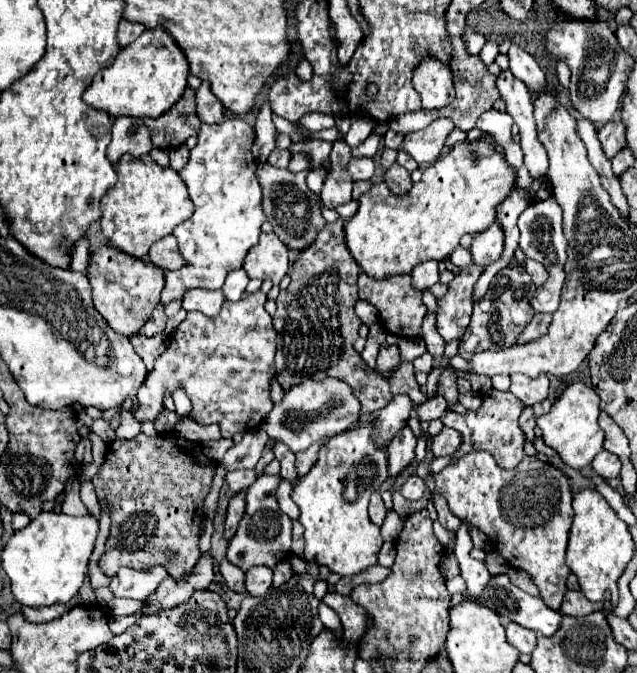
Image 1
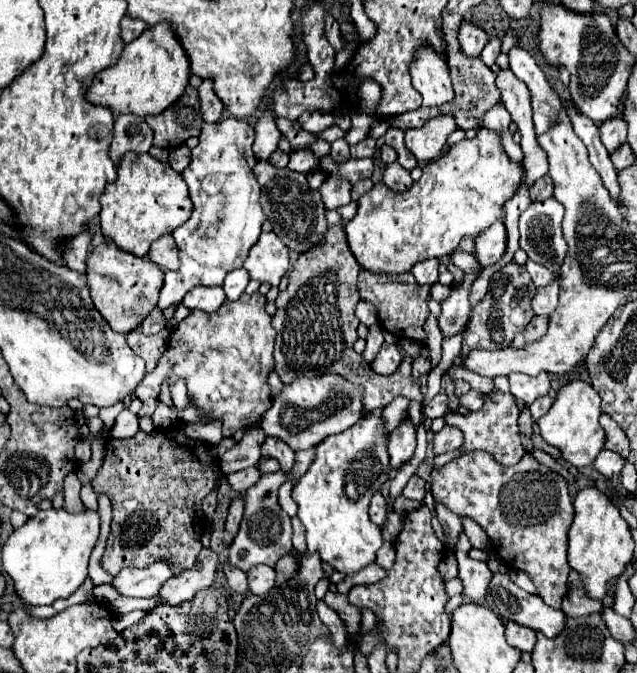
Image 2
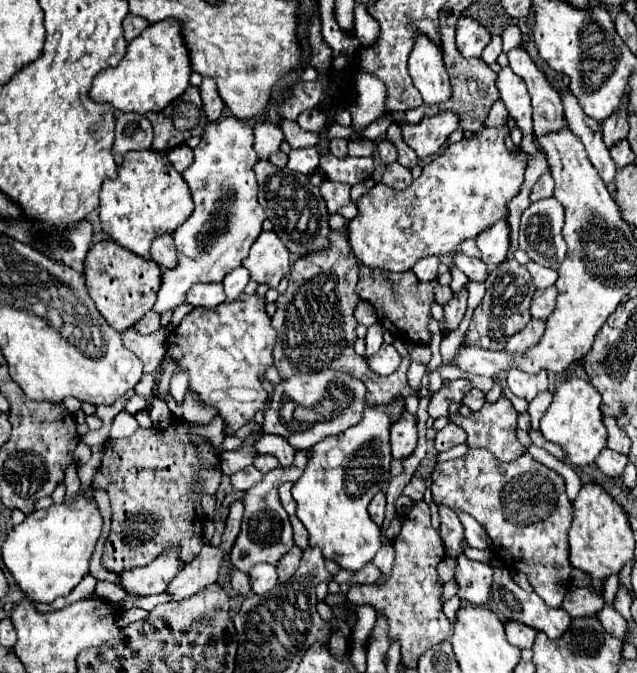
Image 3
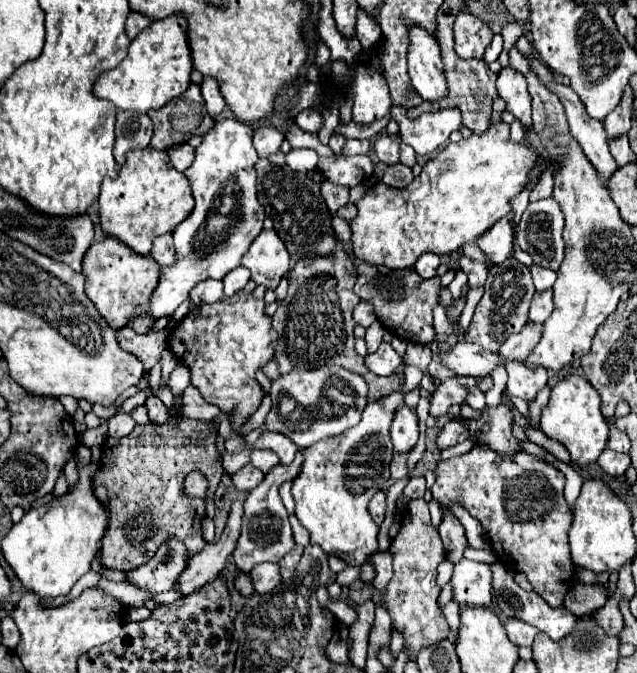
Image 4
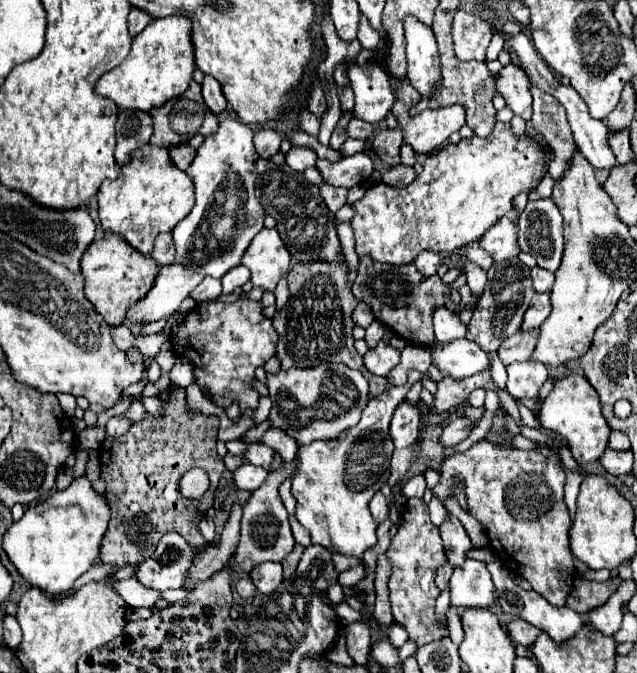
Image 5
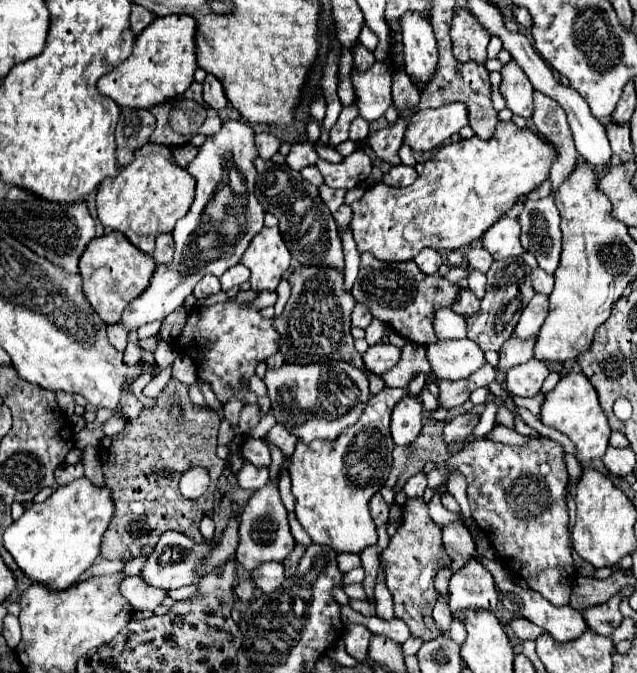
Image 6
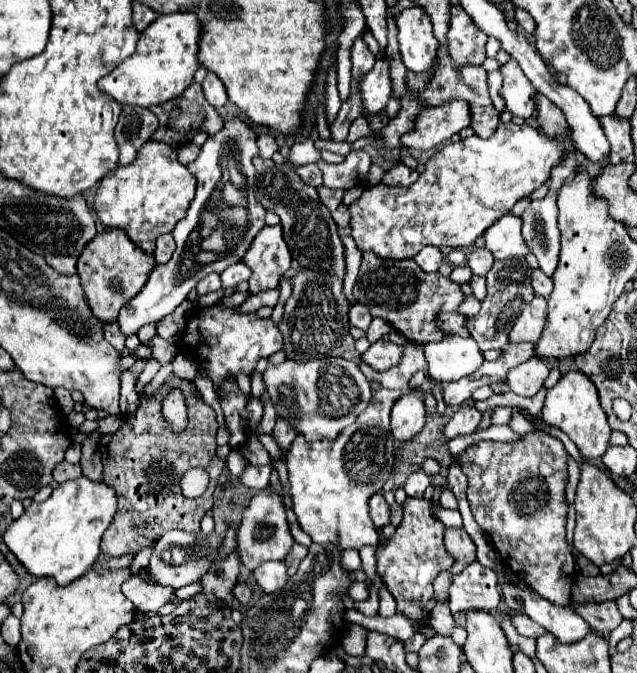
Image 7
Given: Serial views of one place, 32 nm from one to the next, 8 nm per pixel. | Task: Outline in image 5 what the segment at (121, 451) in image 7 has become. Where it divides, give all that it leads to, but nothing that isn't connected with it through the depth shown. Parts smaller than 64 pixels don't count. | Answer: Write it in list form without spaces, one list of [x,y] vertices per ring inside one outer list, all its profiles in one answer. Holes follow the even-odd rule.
[[[170,386],[170,398],[168,402],[162,400],[162,416],[152,416],[146,412],[146,416],[140,422],[134,422],[126,434],[118,438],[108,438],[100,446],[100,464],[102,464],[102,478],[106,480],[106,492],[108,502],[112,504],[112,520],[110,526],[102,538],[100,558],[104,562],[112,562],[118,566],[136,564],[148,560],[152,552],[156,550],[156,544],[160,536],[166,532],[178,532],[182,534],[192,546],[204,546],[204,536],[200,534],[200,520],[206,516],[206,510],[212,506],[212,494],[218,486],[218,480],[224,472],[224,460],[216,454],[216,434],[218,434],[220,418],[218,416],[204,416],[202,412],[192,412],[186,402],[186,388]],[[190,468],[204,468],[210,476],[210,488],[200,500],[188,500],[180,494],[178,482]]]

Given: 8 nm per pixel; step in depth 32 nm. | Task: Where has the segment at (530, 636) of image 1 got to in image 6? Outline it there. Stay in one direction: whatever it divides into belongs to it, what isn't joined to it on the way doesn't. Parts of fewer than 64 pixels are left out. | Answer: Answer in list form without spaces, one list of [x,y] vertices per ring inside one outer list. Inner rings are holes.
[[[516,616],[516,618],[512,618],[512,620],[510,620],[510,626],[514,628],[516,636],[522,638],[522,640],[526,640],[526,638],[528,638],[528,640],[536,640],[538,636],[544,634],[544,630],[542,630],[540,626],[532,624],[532,622],[526,620],[524,616]]]

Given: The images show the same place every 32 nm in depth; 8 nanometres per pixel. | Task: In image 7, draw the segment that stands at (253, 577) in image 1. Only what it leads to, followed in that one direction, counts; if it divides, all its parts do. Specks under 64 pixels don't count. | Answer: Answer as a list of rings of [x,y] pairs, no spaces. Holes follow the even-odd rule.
[[[268,562],[254,570],[254,578],[264,592],[280,592],[288,580],[288,568],[284,562]]]

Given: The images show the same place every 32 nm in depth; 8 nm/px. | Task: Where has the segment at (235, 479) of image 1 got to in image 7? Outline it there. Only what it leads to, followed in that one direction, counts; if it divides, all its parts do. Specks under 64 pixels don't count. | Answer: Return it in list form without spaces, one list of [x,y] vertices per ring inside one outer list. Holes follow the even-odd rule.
[[[266,464],[266,466],[248,466],[244,470],[244,474],[240,476],[240,482],[252,490],[264,490],[268,486],[268,480],[270,480],[270,472],[272,472],[272,466]]]

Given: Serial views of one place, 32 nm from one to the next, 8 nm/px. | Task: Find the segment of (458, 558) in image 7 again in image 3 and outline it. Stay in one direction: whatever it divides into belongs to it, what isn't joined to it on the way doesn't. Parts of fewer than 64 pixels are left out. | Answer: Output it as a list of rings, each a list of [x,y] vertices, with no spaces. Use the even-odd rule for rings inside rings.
[[[440,506],[440,536],[446,548],[446,556],[452,560],[458,560],[462,554],[462,542],[464,542],[464,528],[456,516],[454,510]]]

